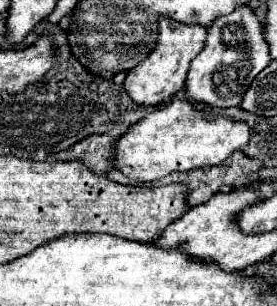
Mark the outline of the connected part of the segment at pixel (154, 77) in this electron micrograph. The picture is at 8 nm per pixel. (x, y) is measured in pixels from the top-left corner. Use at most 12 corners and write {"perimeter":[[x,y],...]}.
{"perimeter":[[160,16],[154,50],[124,80],[132,100],[184,88],[208,30]]}

